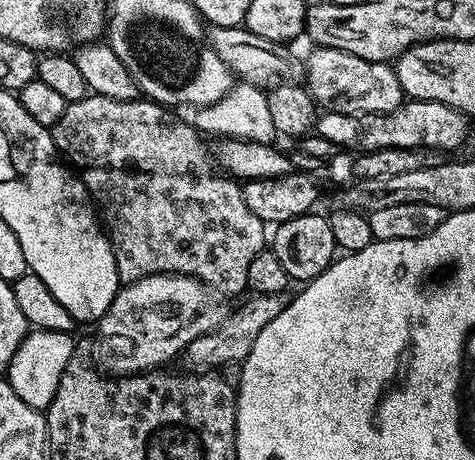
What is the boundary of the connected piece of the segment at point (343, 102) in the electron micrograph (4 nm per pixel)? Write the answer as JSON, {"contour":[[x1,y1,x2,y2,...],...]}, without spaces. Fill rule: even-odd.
{"contour":[[315,47,312,52,307,59,305,86,320,108,340,111,346,115,364,115,389,113,405,102,403,90,391,63,365,61,361,57,353,57,353,53,328,47]]}

